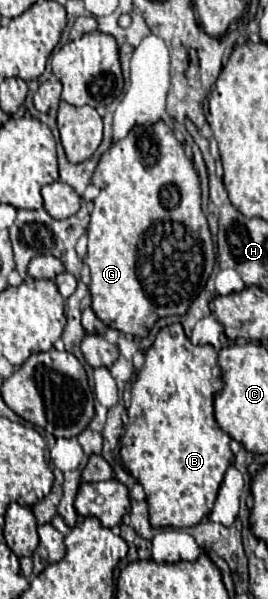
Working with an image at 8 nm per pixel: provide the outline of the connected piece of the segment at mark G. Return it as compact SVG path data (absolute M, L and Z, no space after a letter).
M157 121L153 125L135 125L123 139L115 141L101 155L91 183L99 187L87 225L89 249L85 263L91 271L91 307L105 325L133 337L145 337L157 319L187 311L189 303L205 287L215 263L209 223L201 209L199 173L185 155L173 127Z

